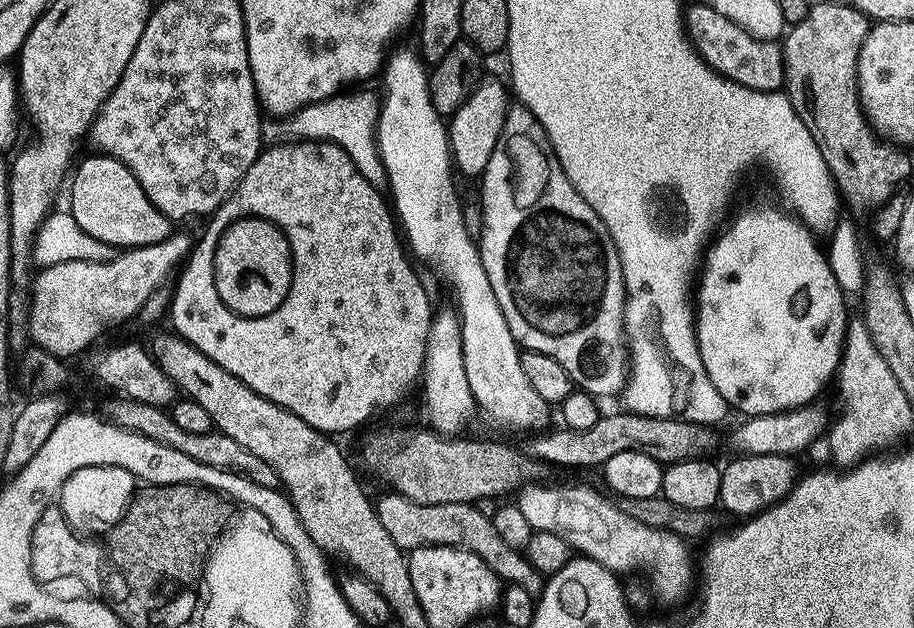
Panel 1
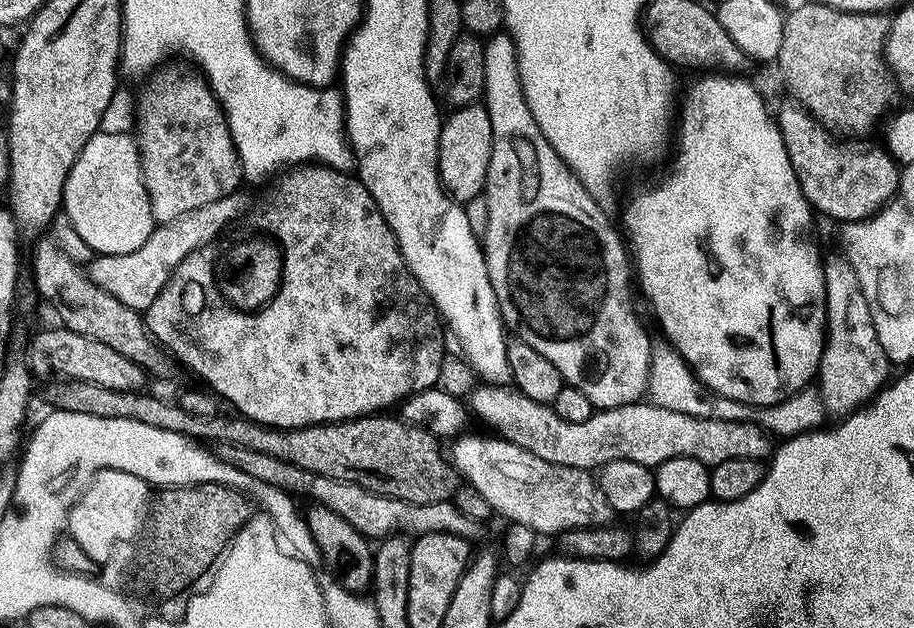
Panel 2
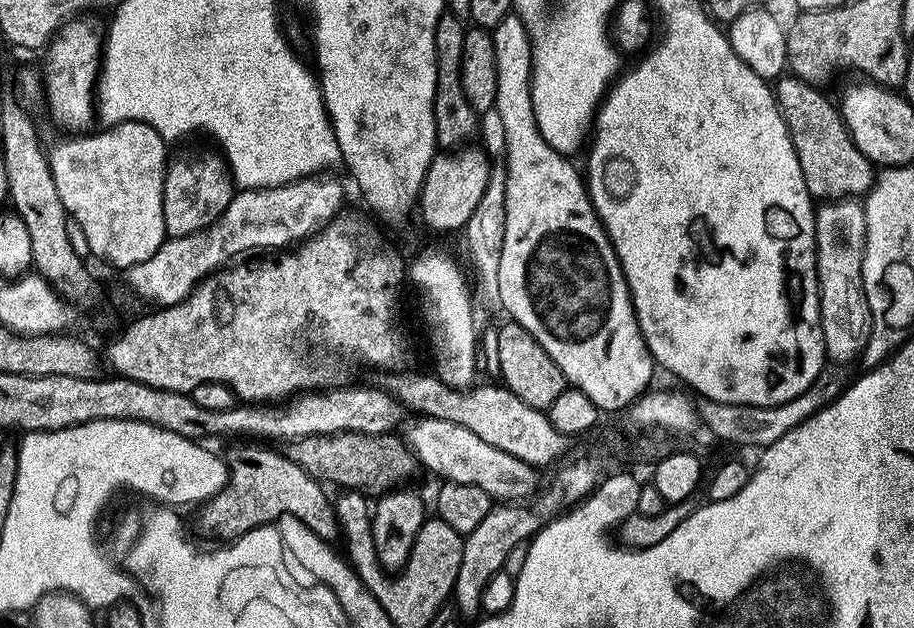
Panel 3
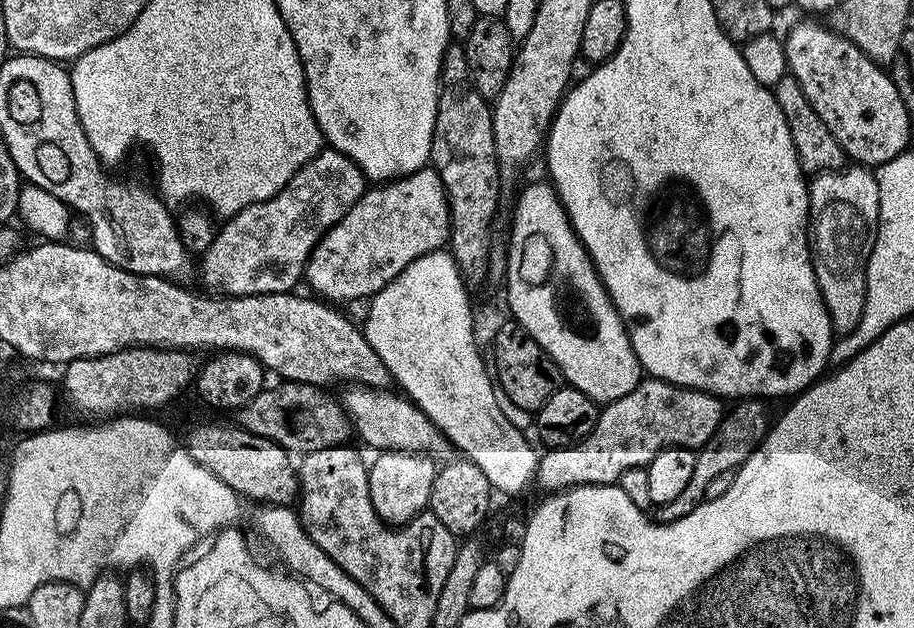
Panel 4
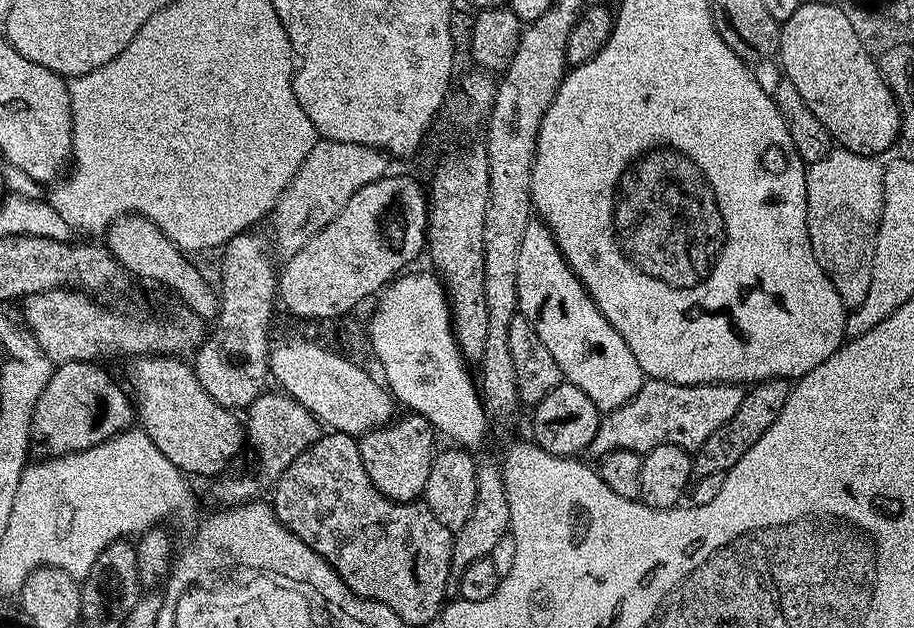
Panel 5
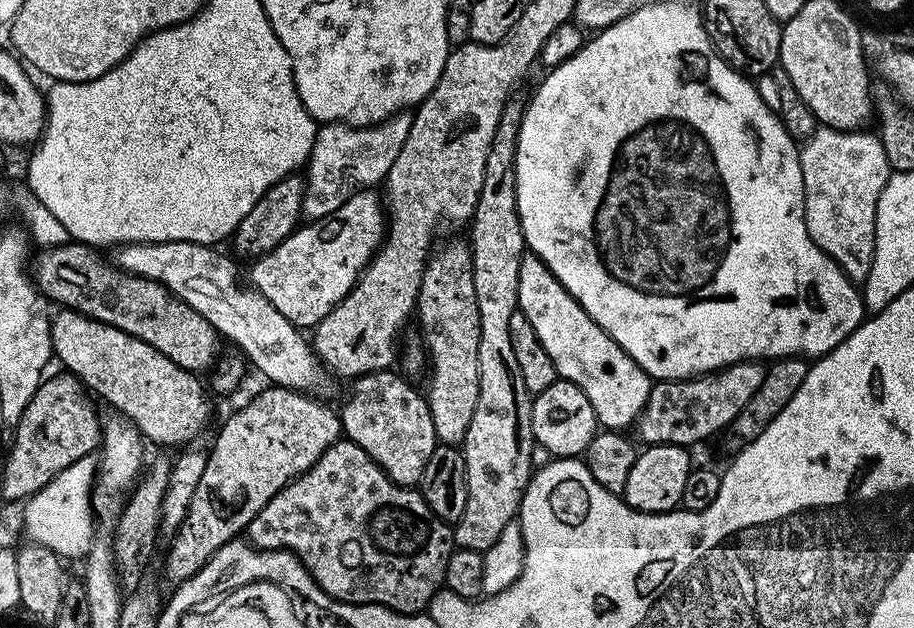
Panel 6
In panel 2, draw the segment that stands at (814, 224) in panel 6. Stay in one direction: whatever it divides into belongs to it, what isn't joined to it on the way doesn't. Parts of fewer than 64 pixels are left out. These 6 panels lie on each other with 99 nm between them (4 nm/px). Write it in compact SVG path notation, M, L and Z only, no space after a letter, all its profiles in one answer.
M843 255L824 260L824 289L828 318L818 373L818 391L825 413L829 417L843 418L863 408L889 383L890 361L887 348L878 338L871 305L859 288L854 267Z

